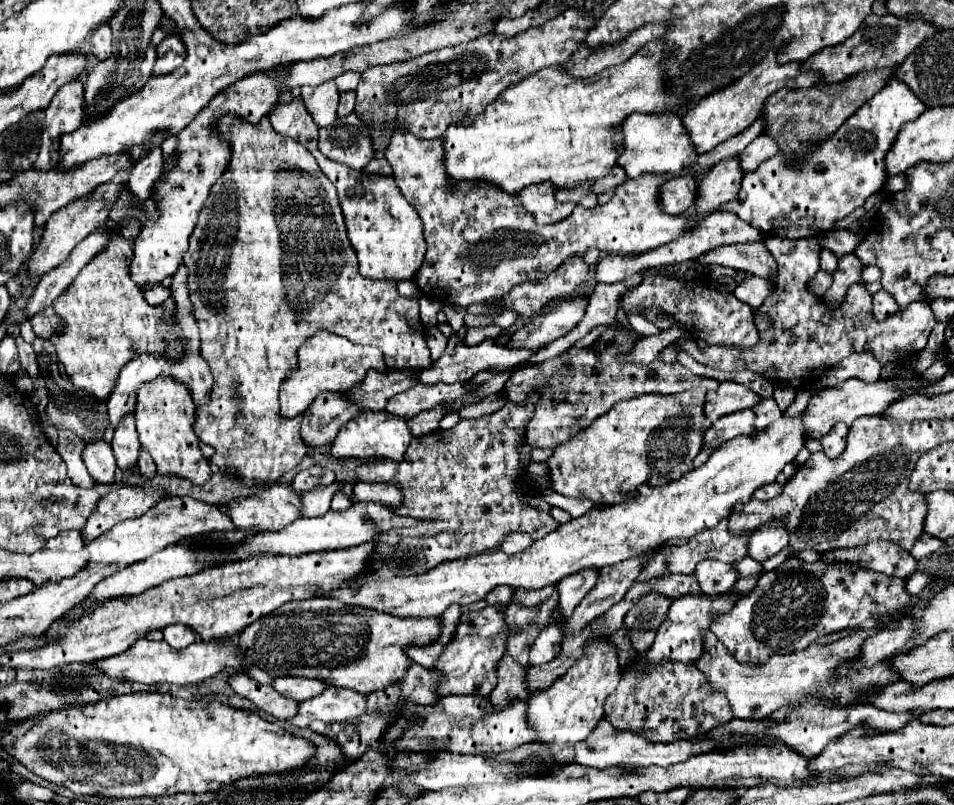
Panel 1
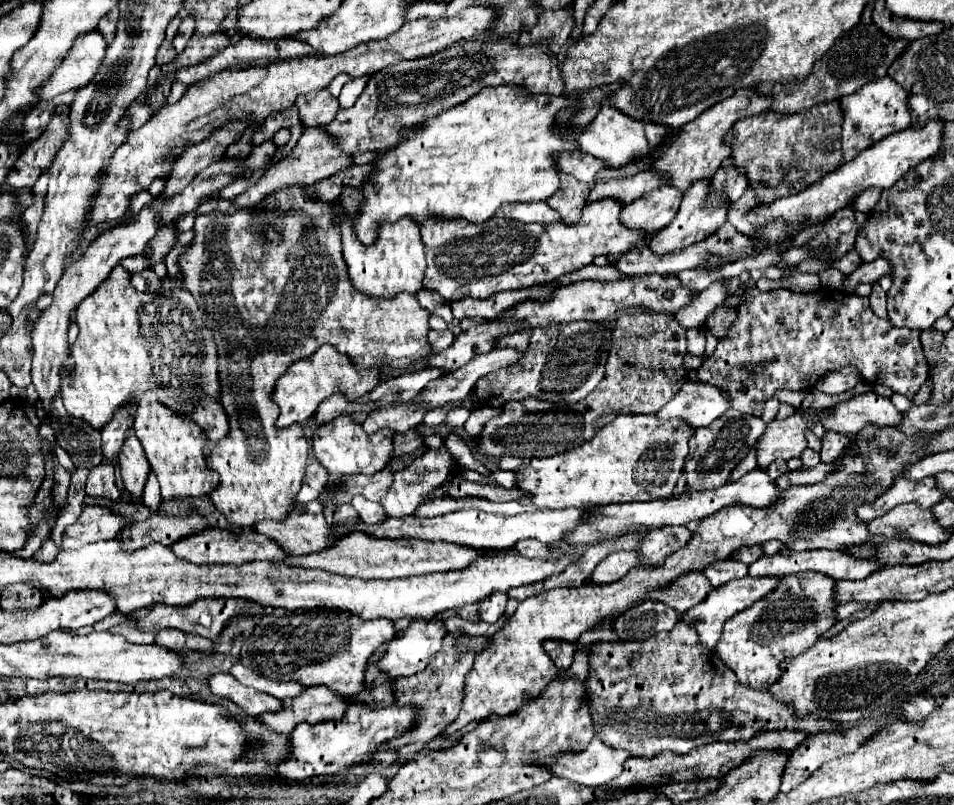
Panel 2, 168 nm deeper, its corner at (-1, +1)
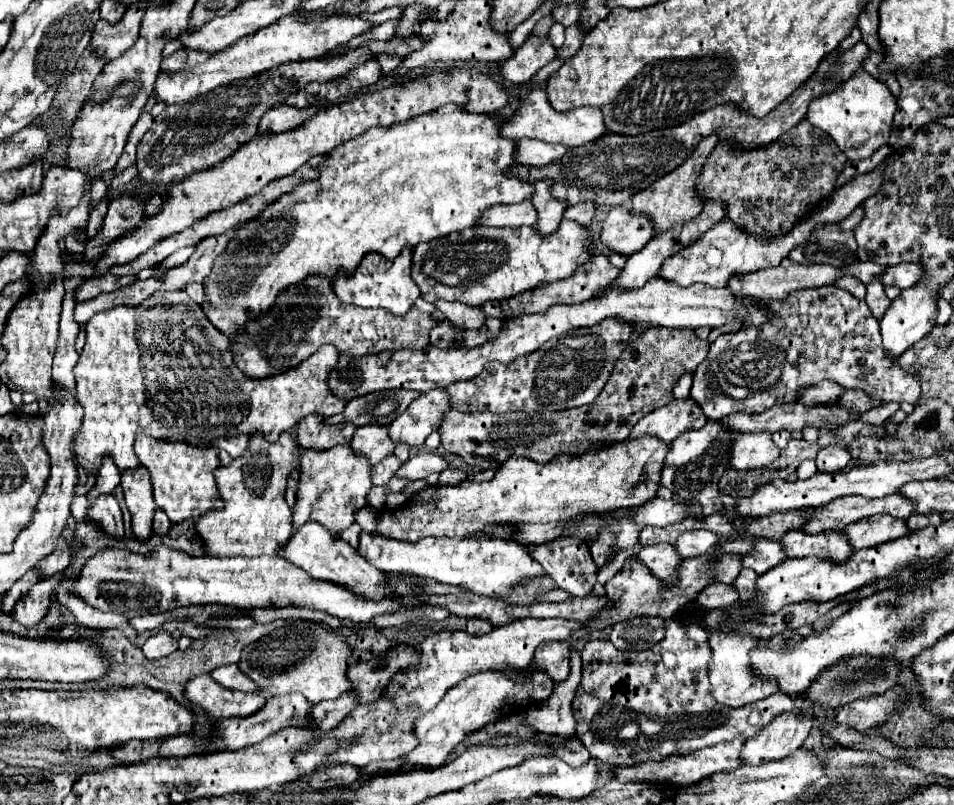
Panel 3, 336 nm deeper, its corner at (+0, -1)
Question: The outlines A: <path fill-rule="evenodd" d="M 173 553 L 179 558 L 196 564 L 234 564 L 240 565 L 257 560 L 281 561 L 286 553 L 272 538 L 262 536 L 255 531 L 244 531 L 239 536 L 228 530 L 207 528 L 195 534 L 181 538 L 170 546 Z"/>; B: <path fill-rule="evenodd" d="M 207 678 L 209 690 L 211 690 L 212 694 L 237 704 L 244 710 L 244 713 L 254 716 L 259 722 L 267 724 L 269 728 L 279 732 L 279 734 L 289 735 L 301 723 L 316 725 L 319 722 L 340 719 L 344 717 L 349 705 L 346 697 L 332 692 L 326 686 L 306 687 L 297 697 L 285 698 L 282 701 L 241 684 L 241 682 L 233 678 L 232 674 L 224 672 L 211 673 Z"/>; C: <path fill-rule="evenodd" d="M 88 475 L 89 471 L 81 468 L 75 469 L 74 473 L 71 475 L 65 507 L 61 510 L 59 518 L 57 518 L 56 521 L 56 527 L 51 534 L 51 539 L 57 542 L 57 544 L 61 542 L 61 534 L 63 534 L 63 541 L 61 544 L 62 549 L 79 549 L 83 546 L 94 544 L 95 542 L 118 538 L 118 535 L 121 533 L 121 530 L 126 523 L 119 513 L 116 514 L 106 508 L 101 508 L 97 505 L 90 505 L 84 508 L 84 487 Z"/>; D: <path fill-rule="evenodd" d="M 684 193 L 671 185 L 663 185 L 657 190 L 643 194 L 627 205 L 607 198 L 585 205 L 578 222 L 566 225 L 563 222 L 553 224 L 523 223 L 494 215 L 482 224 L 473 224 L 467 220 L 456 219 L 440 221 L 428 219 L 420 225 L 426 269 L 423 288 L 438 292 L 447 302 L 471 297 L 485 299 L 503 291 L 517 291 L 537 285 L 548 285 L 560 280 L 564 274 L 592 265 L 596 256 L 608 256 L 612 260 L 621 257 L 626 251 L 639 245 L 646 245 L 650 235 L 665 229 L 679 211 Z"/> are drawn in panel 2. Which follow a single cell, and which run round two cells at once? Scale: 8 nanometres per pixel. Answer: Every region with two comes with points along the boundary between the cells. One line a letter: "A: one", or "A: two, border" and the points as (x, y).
A: one
B: two, border (282, 701), (280, 709), (260, 713), (255, 717)
C: two, border (84, 508), (78, 517), (64, 529), (63, 533)
D: two, border (623, 205), (619, 212), (619, 222), (627, 228), (645, 233), (648, 236)

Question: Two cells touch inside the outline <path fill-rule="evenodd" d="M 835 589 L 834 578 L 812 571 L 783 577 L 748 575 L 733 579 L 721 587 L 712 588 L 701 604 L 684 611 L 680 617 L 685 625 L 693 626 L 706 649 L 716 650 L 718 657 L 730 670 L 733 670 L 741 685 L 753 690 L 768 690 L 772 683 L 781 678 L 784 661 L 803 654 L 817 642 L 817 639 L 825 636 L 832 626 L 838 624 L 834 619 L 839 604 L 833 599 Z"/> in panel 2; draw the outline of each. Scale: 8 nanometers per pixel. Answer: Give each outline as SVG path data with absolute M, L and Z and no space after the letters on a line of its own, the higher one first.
M806 571L780 577L777 588L765 598L727 619L714 648L718 657L733 670L741 685L753 690L768 690L781 678L784 661L803 654L838 624L834 619L839 604L833 599L835 589L836 580L818 572Z
M748 575L739 579L733 579L721 587L712 588L707 598L701 604L684 611L684 613L680 614L680 617L685 622L685 625L693 626L694 631L697 631L701 644L706 649L713 650L715 645L717 645L717 641L721 638L723 625L727 619L737 613L741 613L742 610L748 610L753 606L754 602L765 598L766 594L777 588L779 582L780 577L773 576L753 577Z

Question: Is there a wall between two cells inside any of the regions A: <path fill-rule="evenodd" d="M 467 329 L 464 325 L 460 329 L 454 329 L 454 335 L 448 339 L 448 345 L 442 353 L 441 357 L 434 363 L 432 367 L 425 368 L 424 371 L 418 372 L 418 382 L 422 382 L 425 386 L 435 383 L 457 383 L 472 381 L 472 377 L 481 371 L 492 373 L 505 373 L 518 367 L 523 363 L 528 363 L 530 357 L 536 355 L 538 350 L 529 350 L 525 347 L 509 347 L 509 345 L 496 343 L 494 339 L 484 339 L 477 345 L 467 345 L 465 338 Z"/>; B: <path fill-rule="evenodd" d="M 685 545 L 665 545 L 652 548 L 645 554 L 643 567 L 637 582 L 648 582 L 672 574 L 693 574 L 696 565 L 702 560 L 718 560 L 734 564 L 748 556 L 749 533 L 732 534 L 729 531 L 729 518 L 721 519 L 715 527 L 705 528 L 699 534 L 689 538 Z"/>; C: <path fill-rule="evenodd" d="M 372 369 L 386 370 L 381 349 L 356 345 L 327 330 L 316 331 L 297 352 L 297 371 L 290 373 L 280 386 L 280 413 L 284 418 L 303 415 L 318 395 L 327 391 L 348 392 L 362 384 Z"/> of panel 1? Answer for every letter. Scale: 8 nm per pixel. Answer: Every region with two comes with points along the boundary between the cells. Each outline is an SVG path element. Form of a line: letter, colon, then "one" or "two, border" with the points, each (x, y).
A: one
B: one
C: one

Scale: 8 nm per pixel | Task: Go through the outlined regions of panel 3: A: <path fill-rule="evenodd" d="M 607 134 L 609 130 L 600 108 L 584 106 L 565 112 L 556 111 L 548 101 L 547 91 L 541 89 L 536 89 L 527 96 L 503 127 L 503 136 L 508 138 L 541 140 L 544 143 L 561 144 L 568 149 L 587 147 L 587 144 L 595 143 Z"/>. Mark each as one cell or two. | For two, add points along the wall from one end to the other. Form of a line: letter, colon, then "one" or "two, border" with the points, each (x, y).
A: one

